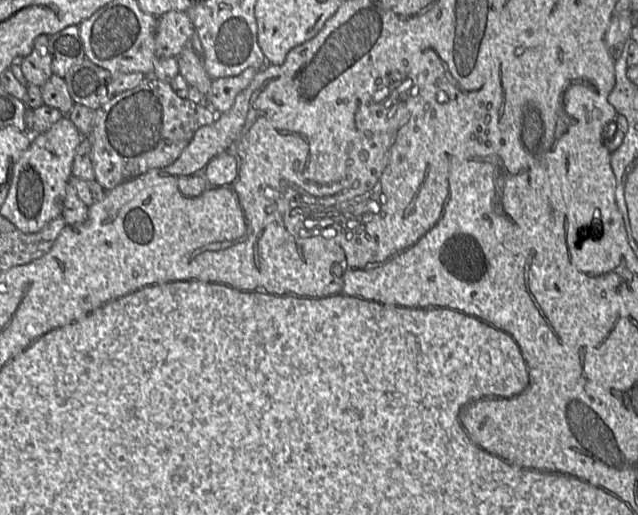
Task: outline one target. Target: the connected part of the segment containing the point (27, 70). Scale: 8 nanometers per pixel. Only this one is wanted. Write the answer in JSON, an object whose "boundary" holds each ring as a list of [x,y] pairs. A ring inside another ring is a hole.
{"boundary":[[[50,35],[36,38],[32,52],[21,62],[27,84],[42,87],[53,75]]]}

